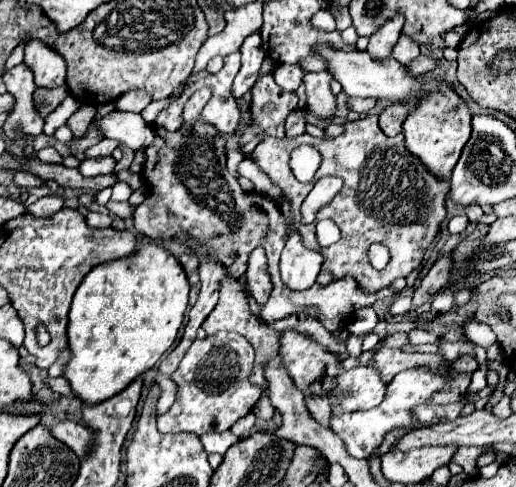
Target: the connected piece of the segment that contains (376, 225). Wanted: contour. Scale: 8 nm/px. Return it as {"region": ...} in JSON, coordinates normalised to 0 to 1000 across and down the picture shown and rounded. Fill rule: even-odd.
{"region":[[[709,236],[705,244],[674,253],[671,269],[651,285],[612,285],[597,273],[570,285],[516,281],[508,294],[500,294],[488,326],[523,359],[523,368],[539,384],[547,384],[550,405],[562,409],[574,470],[581,474],[589,503],[597,511],[628,520],[624,556],[643,561],[647,573],[690,573],[705,602],[729,602],[756,585],[764,573],[787,569],[791,561],[810,552],[818,544],[829,503],[841,495],[853,458],[864,446],[860,409],[868,400],[868,372],[849,372],[826,351],[818,331],[783,302],[779,273],[767,281],[748,281],[733,257],[733,236]],[[581,298],[605,298],[624,314],[624,339],[601,376],[581,376],[562,347],[562,314],[570,310],[570,302]],[[632,359],[651,359],[667,368],[667,384],[640,421],[616,433],[609,458],[589,462],[581,450],[581,421],[609,384],[609,376]],[[620,450],[643,450],[659,466],[663,487],[655,499],[640,507],[616,503],[609,466]],[[721,499],[744,499],[756,511],[756,540],[744,556],[729,556],[713,540],[709,511]]]}

